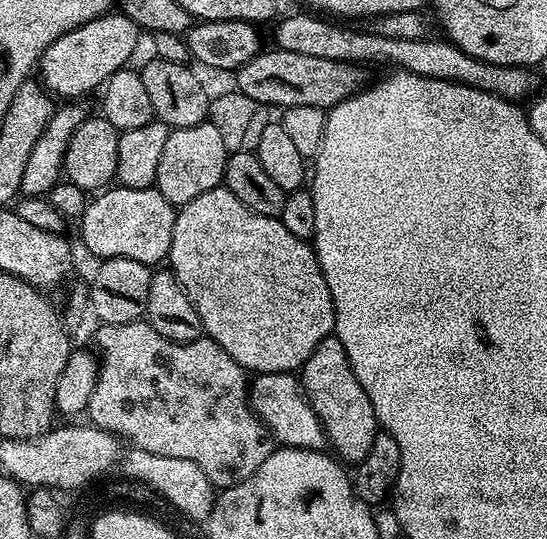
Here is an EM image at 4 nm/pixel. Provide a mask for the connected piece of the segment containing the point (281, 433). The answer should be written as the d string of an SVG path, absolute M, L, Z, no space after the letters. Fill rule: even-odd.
M262 372L251 381L250 403L256 417L268 429L268 435L277 445L286 448L305 448L321 451L325 447L324 427L314 414L308 401L308 393L304 391L299 379L290 372Z

